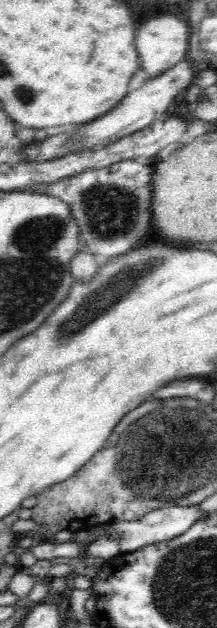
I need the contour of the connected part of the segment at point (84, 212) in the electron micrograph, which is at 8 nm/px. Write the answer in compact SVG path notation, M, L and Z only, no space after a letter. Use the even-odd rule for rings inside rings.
M123 160L111 163L107 167L99 169L87 169L77 175L67 175L53 183L35 183L35 187L27 191L38 191L39 193L52 195L61 201L68 203L72 209L73 217L76 219L80 231L80 244L94 255L105 255L114 257L128 252L139 240L145 231L152 225L151 215L151 181L154 174L153 166L140 165L134 160Z

